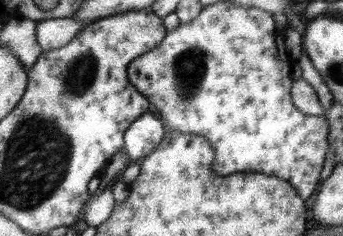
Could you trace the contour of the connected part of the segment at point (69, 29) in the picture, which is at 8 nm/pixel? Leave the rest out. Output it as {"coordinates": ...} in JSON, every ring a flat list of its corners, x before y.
{"coordinates":[[73,16,37,21,37,42,43,51,65,46,85,25]]}

